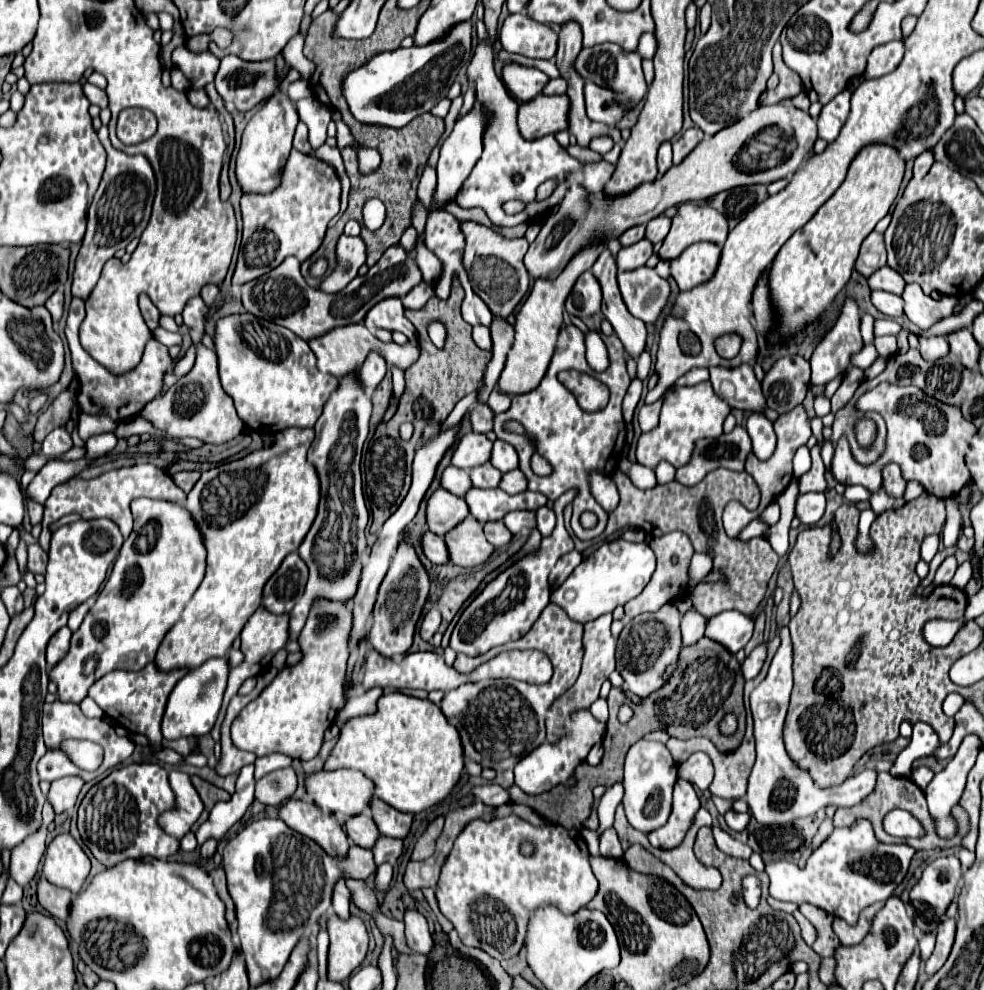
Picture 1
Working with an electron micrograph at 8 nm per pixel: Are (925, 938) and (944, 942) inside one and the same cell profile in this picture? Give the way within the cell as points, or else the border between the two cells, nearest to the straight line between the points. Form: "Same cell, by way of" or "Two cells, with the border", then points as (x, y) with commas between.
Two cells, with the border (924, 963), (930, 958), (930, 955), (934, 950), (937, 939), (937, 929)

